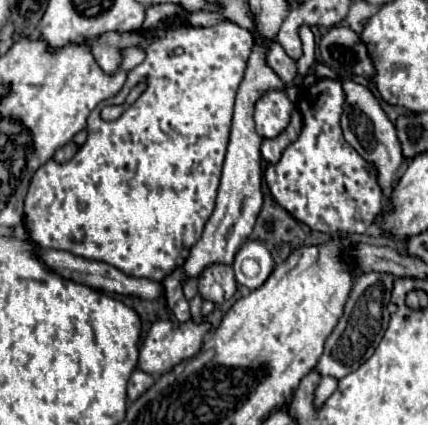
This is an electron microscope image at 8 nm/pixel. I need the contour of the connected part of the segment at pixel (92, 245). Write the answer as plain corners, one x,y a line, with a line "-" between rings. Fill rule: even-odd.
172,17
166,23
164,37
156,37
154,33
150,33
148,35
150,43
144,49
144,53
146,53
144,61
126,73
126,81
124,81
122,89
114,97
98,103
98,107
90,113
86,143
76,151
76,155
68,163
60,165
60,163
54,163
50,159
48,163
44,163
34,173
30,189
28,189
28,195
26,195
26,201
24,201
24,227
26,227
28,235
30,235
30,239
36,241
40,247
68,251
72,255
78,255
78,257
84,257
84,259
92,259
92,261
104,261
104,263
114,265
122,273
126,273
130,277
136,277
136,279
146,277
146,279
152,279
152,281
162,281
174,269
184,265
186,255
190,253
192,245
200,239
202,229
204,229
208,217
214,211
216,191
218,191
220,173
222,173
222,159
226,155
226,143
228,143
228,133
230,133
230,115
232,115
232,107
234,107
234,95
236,95
238,83
242,81
242,71
246,69
246,59
248,59
250,47
252,47
252,33
248,29
228,21
228,19
218,23
218,25
214,25
214,27
192,27
192,25
186,27
186,25
188,23
182,17
-
170,47
182,47
182,55
170,55
-
140,83
146,83
146,89
142,91
142,95
116,121
108,123
108,121
104,121
100,117
102,107
124,103
124,99
128,97
130,89
140,85

